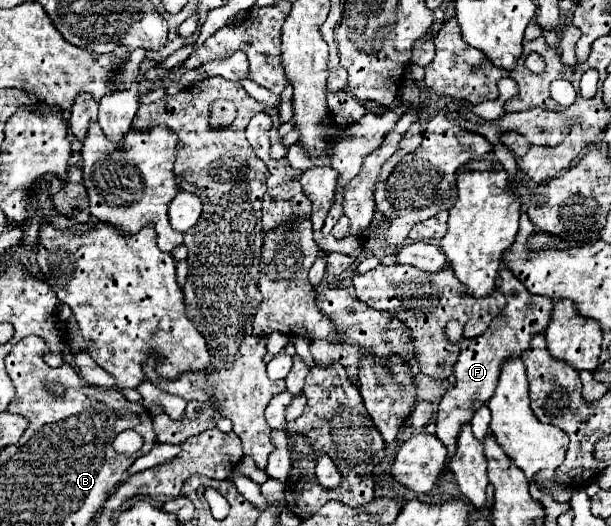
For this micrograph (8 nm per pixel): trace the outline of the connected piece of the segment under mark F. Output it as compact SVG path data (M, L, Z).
M502 266L500 270L500 292L506 296L506 306L502 312L492 320L488 330L478 338L466 338L462 342L462 352L458 356L458 362L454 366L456 384L452 390L448 390L438 406L436 414L436 436L442 440L442 444L448 448L448 456L456 450L456 438L460 432L460 426L470 422L474 410L480 406L476 402L488 402L494 394L494 388L498 384L498 376L502 370L502 364L510 358L518 358L530 344L532 336L538 332L544 332L552 318L554 300L548 300L548 296L532 296L516 276L512 276L512 270Z

